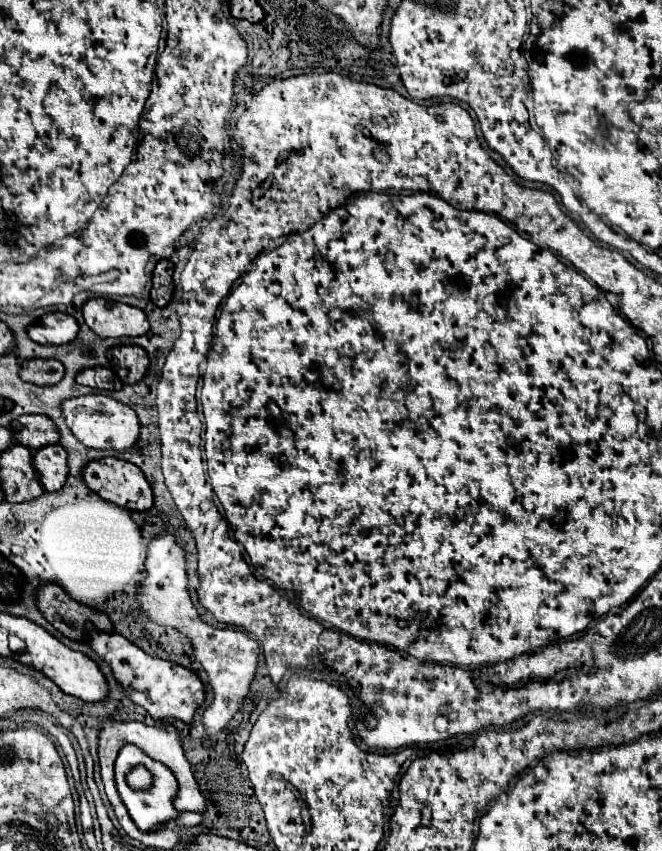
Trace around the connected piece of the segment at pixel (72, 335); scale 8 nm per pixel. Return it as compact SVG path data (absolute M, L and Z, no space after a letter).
M63 312L45 314L35 324L27 328L27 334L31 340L39 344L69 344L77 338L79 322Z

